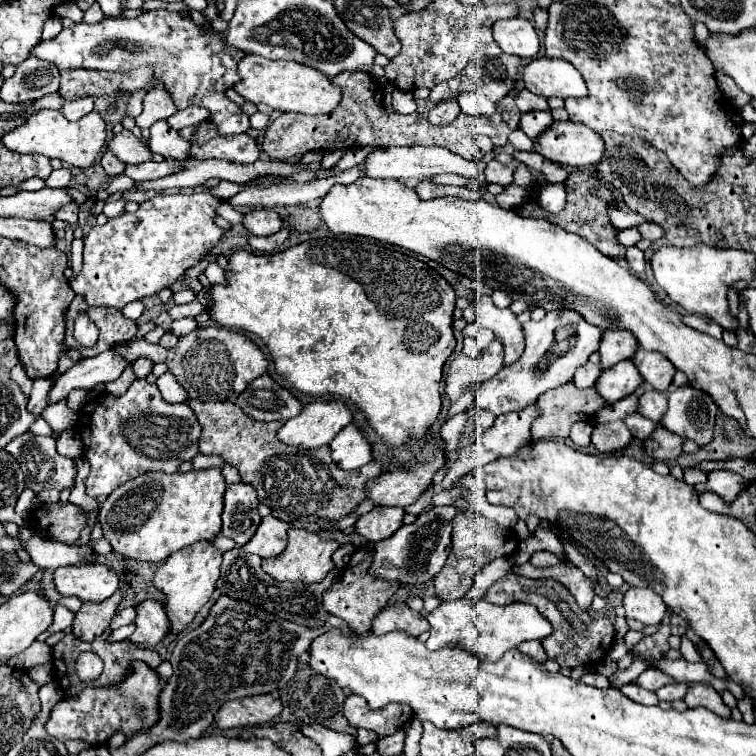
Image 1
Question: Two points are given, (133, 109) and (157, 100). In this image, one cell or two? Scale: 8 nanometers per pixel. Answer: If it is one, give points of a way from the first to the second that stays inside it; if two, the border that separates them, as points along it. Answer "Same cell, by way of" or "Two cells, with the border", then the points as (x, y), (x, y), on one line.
Two cells, with the border (135, 118), (137, 118), (143, 112), (143, 99), (145, 99), (145, 95), (149, 93), (150, 88)

